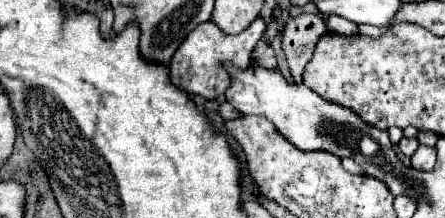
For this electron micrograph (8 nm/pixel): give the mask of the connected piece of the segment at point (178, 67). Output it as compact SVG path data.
M257 18L249 28L245 28L237 36L227 36L223 34L213 22L199 24L189 36L183 40L183 44L177 48L173 60L169 62L169 78L173 84L177 84L181 90L189 94L199 94L203 98L217 98L219 94L225 94L229 86L229 74L221 68L221 60L231 60L239 68L251 66L251 52L255 44L261 40L265 32L265 22Z

